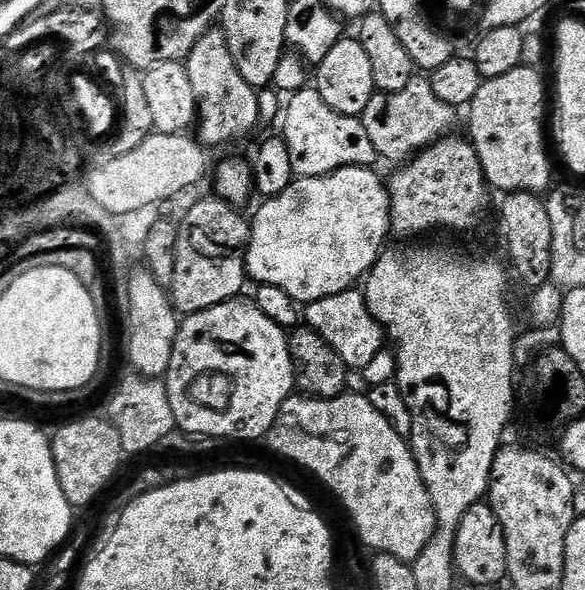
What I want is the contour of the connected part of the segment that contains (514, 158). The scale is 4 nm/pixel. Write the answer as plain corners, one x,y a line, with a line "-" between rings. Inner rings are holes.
520,64
507,75
482,80
475,99
467,107
468,140
479,155
485,180
494,190
501,189
502,194
541,195
550,188
549,153
545,150
545,81
541,72
540,68

